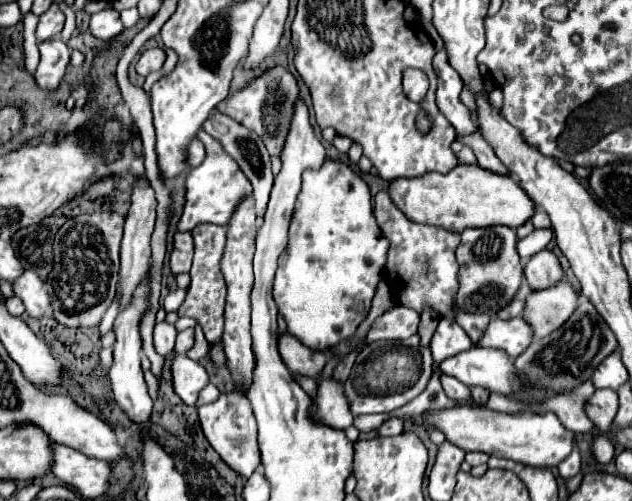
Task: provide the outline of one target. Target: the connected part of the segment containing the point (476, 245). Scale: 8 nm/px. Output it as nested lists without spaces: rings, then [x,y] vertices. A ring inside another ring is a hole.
[[[467,228],[461,234],[461,246],[457,248],[459,262],[459,292],[457,304],[467,312],[485,312],[495,316],[517,292],[523,276],[521,258],[517,254],[517,236],[513,228]]]

